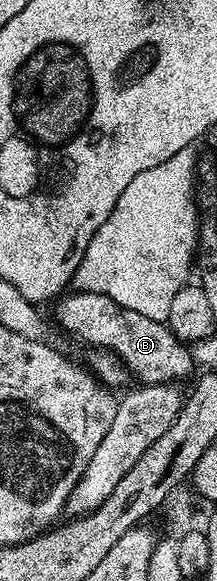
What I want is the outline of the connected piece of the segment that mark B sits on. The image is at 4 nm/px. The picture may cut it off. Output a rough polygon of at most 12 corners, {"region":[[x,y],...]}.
{"region":[[97,293],[55,305],[62,328],[140,385],[193,376],[163,320]]}

